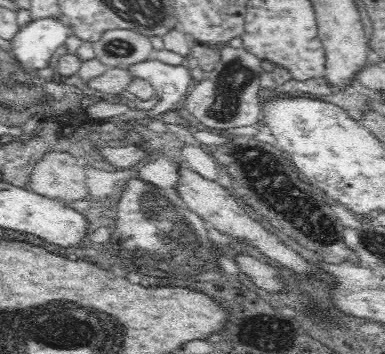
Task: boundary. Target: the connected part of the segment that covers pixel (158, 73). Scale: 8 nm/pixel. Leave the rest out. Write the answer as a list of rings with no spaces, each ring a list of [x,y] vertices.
[[[154,57],[149,60],[124,66],[125,70],[134,78],[146,79],[161,97],[152,111],[161,113],[166,109],[175,109],[175,105],[182,102],[190,87],[194,85],[188,70],[182,65],[161,63]]]

